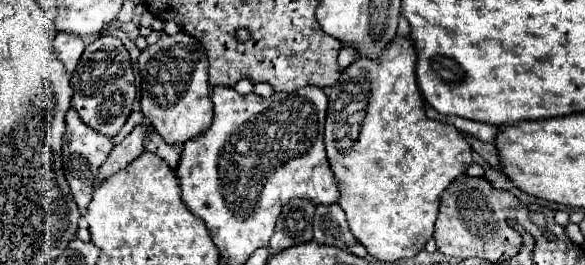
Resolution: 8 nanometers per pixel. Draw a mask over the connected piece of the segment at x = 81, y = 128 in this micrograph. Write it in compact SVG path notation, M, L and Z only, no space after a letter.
M69 110L65 116L65 124L67 124L67 132L63 136L63 170L65 170L65 178L71 186L71 192L75 196L75 202L79 204L81 210L85 210L91 202L91 194L97 188L95 186L95 174L99 174L99 166L103 166L103 162L107 160L111 148L113 148L113 138L107 138L105 134L99 134L97 130L91 130L91 126L87 126L77 110Z

